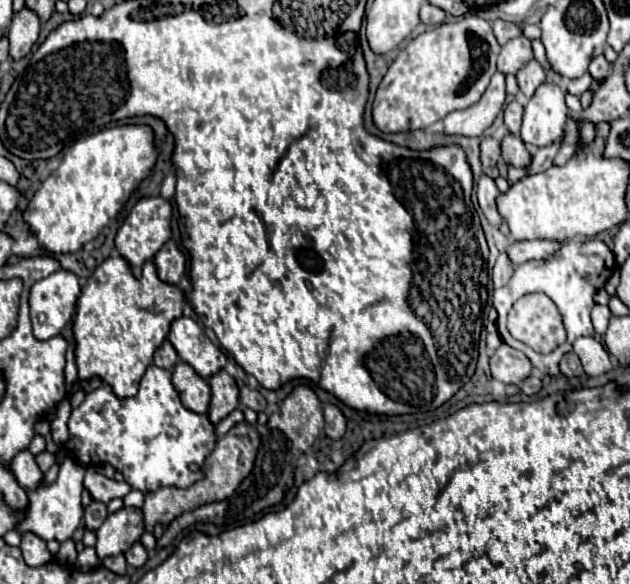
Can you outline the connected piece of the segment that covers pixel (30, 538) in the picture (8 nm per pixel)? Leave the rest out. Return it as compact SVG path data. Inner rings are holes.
M23 534L21 536L21 552L27 562L27 566L45 566L51 562L51 552L47 550L45 540L41 540L37 534Z

